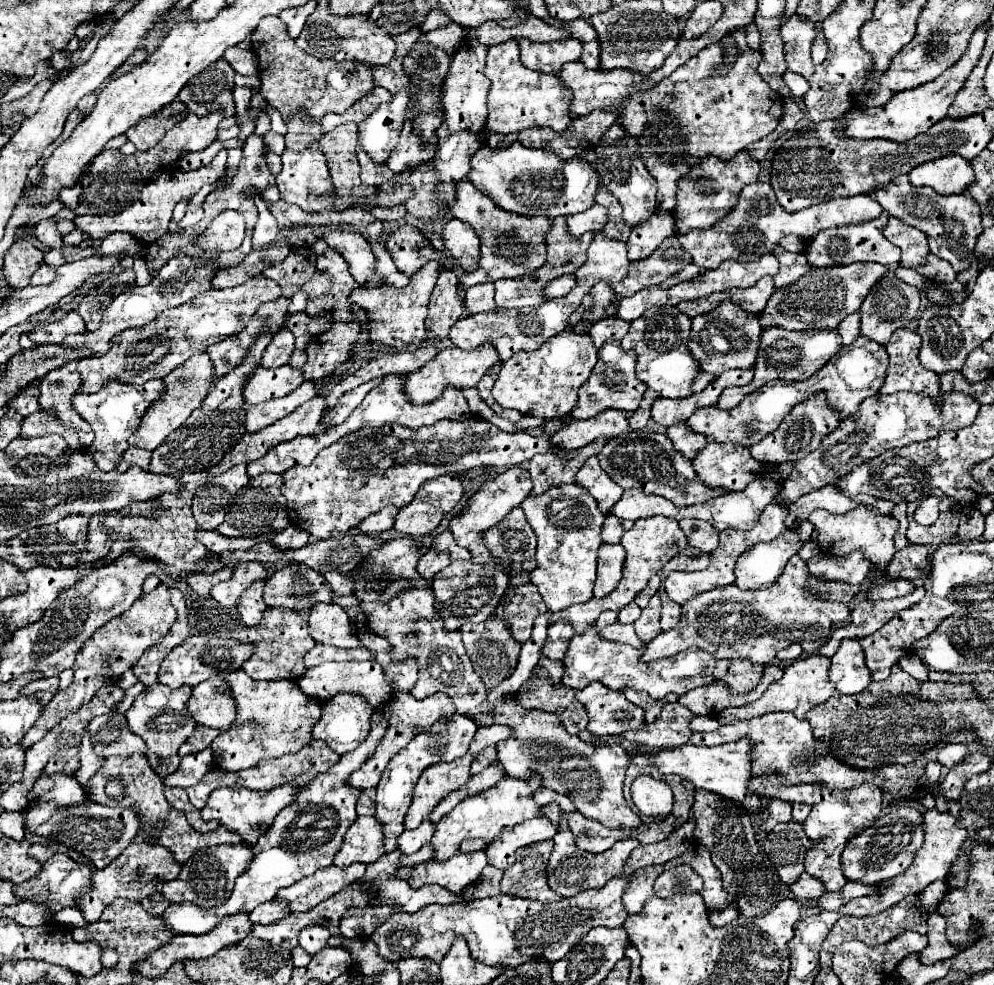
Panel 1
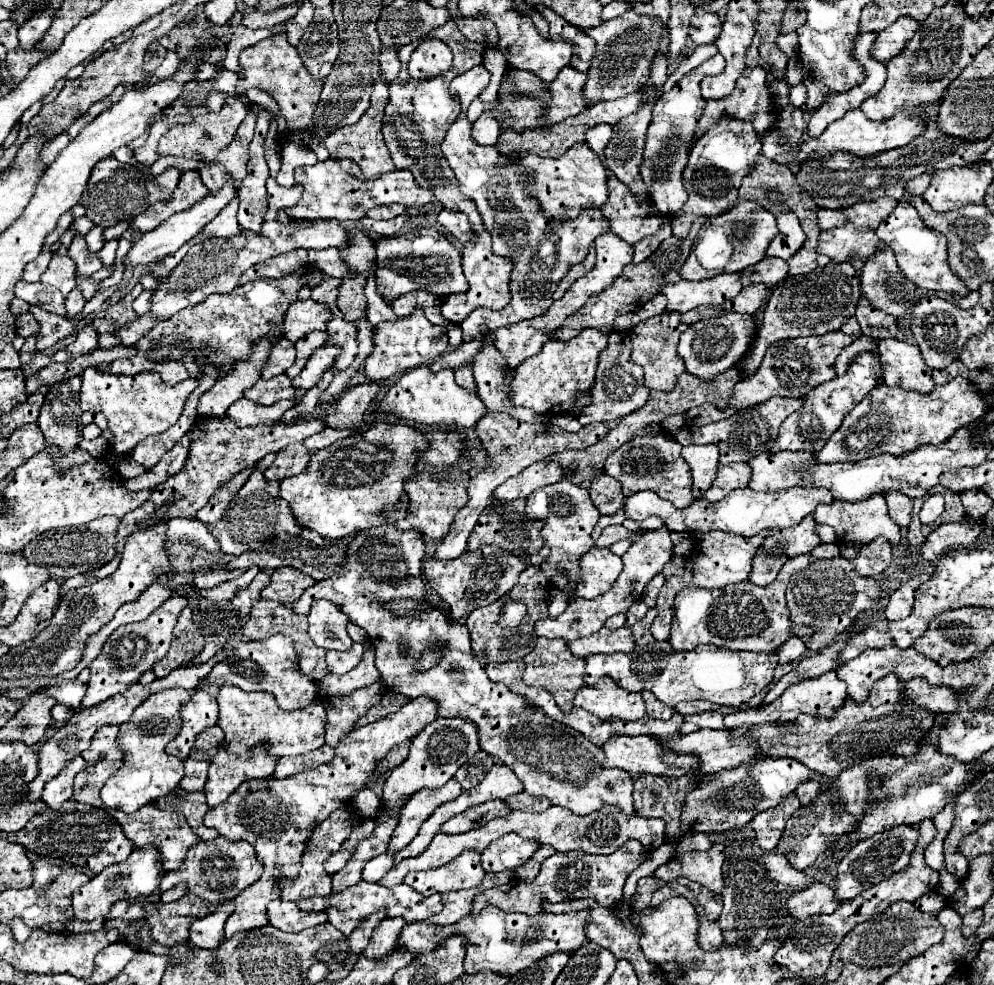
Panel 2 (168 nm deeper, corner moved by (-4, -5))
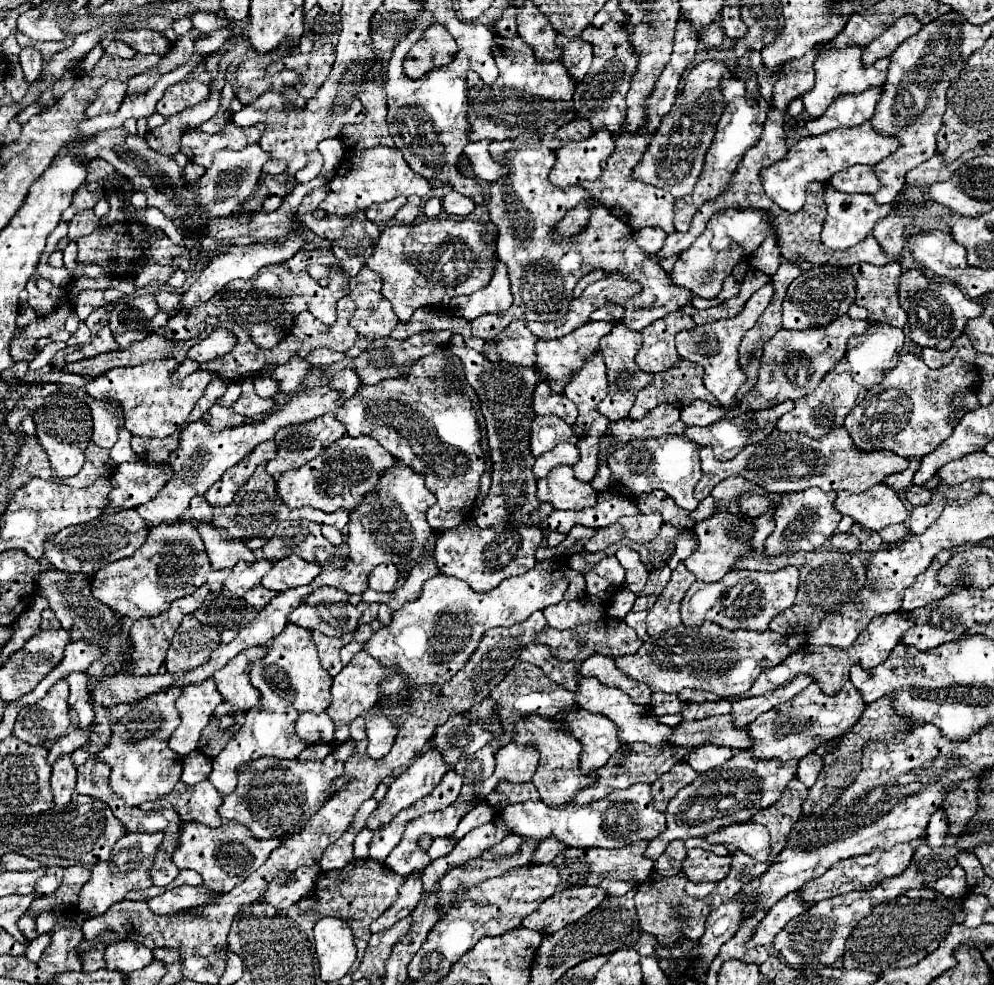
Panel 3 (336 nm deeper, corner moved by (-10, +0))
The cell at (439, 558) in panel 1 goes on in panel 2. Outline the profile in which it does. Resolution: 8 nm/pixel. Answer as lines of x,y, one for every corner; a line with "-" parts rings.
487,414
477,422
477,436
483,444
483,448
487,450
487,466
475,476
471,478
469,484
469,502
457,512
449,534
445,536
445,540
441,540
437,544
437,552
435,558
437,560
453,560
455,556
461,556
461,552
465,552
467,548
467,538
471,534
471,530
477,524
479,514
487,508
493,490
503,484
507,478
517,476
523,468
527,468
529,464
543,460
555,452
563,452
563,450
583,450
587,446
593,446
599,438
603,438
607,434
607,426
605,424
589,424
583,426
579,432
567,432
555,424
527,424
527,422
519,422
511,416
505,414

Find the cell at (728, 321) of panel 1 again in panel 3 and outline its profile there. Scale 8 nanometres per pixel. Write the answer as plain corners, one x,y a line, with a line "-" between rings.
767,283
765,287
761,287
743,307
743,311
731,319
719,319
707,325
697,325
689,331
681,331
675,339
677,343
677,353
687,359
687,361
695,361
705,369
705,387
715,395
715,399
723,405
723,407
731,407
735,403
735,397
739,393
739,389
745,383
745,375
739,369
737,363
737,349
741,343
741,337
745,335
745,331
749,331
753,327
753,323
761,317
763,309
769,305
773,297
773,285

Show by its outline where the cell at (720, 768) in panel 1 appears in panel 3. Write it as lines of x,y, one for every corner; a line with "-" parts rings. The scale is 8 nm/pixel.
585,709
567,715
555,715
557,721
563,723
577,739
583,743
581,767
591,773
607,763
607,759
621,747
619,729
605,715
593,715

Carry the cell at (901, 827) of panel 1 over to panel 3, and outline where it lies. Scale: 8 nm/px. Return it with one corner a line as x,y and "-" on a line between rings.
899,845
899,847
891,847
891,849
873,849
869,855
857,855
851,857
847,861
839,861
835,867
831,867
829,871
825,871
819,879
813,879
811,883
805,883
803,889
799,889
801,899
807,903
817,903
823,899
831,899
849,891
863,891
863,889
871,889
877,883
881,883
885,877
895,877
901,875
909,861
911,861
913,849
911,845

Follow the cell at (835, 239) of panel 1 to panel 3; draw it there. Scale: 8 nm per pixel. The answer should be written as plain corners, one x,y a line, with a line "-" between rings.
831,187
825,189
825,205
827,205
827,217
823,221
823,231
821,231
821,243
829,249
849,249
857,243
861,243
867,235
871,235
873,227
885,219
891,213
891,205
879,205
875,203
873,195
863,195
863,193
839,193
833,191

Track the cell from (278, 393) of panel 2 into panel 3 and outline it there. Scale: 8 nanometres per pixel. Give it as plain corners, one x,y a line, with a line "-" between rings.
257,375
257,377
253,377
253,383
255,383
255,391
259,397
273,397
279,393
279,381
273,377

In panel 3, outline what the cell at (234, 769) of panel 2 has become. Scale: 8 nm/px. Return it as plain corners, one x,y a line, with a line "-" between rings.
287,623
287,627
271,641
267,653
261,659
251,661
249,667
251,685
261,691
263,701
259,707
253,707
245,715
245,725
239,727
239,731
227,741
225,749
213,759
213,773
209,775
209,781
215,785
221,797
227,797
235,791
239,767
243,767
245,763
261,757
295,759
307,747
305,743
299,743
299,739
295,739
293,727
297,715
301,711
321,713
331,703
329,689
333,677
319,665
317,647
309,629

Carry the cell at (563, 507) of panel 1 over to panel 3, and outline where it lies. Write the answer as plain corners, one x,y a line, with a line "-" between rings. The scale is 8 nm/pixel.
555,467
547,479
537,481
537,499
543,503
549,503
553,509
573,509
573,511
583,511
589,507
597,505
597,493
589,483
583,483
575,479
571,467

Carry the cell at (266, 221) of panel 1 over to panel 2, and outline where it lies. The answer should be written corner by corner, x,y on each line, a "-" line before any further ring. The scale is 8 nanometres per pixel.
261,112
255,128
255,136
249,148
247,176
239,186
239,214
237,220
241,228
259,232
263,226
263,214
267,210
267,162
263,156
263,142
269,130
269,114

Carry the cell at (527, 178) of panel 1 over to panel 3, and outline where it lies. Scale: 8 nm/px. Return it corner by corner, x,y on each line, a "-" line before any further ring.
601,129
601,131
595,131
591,137
583,139
583,141
571,141
567,143
565,147
557,149
555,151
555,165
551,169
551,183
555,187
569,187
569,185
581,185
583,181
595,181
601,177
601,161
605,161
611,151
613,151
615,143
613,143
613,137
607,129

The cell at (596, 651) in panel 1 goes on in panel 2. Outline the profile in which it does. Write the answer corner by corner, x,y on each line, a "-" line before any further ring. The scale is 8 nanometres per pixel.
653,642
645,648
637,646
633,652
615,652
605,656
587,656
585,684
595,684
601,676
611,676
623,690
643,692
651,690
657,700
675,706
683,700
709,700
725,706
741,706
773,680
777,668
777,654
757,654
757,652
733,652
727,648
717,648
713,644
699,644
689,652
673,652
667,642

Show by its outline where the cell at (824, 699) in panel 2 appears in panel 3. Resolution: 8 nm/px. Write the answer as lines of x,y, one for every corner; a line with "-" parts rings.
847,681
843,689
835,695
825,695
817,683
811,683
807,689
803,689
797,695
797,701
785,703
783,707
775,707
759,719
755,719
749,725
751,737
755,737
755,747
751,749
755,759
801,759
807,753
815,751
819,743
825,743
825,739
837,739
837,735
843,735
843,731
849,731
863,713
865,703
855,691
855,687

